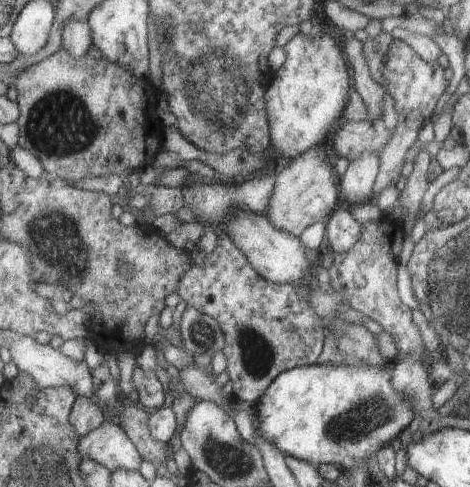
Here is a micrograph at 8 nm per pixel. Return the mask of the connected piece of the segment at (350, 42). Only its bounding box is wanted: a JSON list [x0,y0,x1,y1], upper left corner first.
[344,35,384,122]

